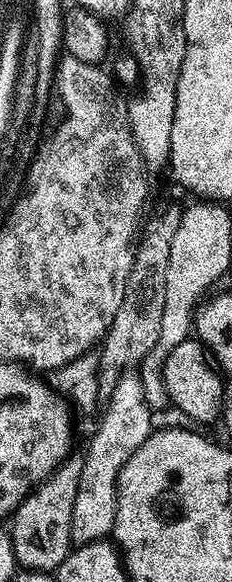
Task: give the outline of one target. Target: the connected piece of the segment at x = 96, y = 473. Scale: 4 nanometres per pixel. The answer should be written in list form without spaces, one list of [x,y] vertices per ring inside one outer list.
[[[129,369],[120,376],[120,380],[114,385],[114,389],[106,396],[102,412],[104,416],[88,443],[88,451],[83,452],[84,464],[82,465],[82,477],[78,479],[78,497],[74,497],[74,517],[70,521],[73,544],[92,543],[95,539],[108,539],[114,529],[114,513],[116,512],[116,486],[120,480],[120,470],[126,465],[126,461],[146,441],[154,428],[151,425],[151,417],[154,414],[149,400],[146,398],[146,387],[136,376],[135,370]]]

